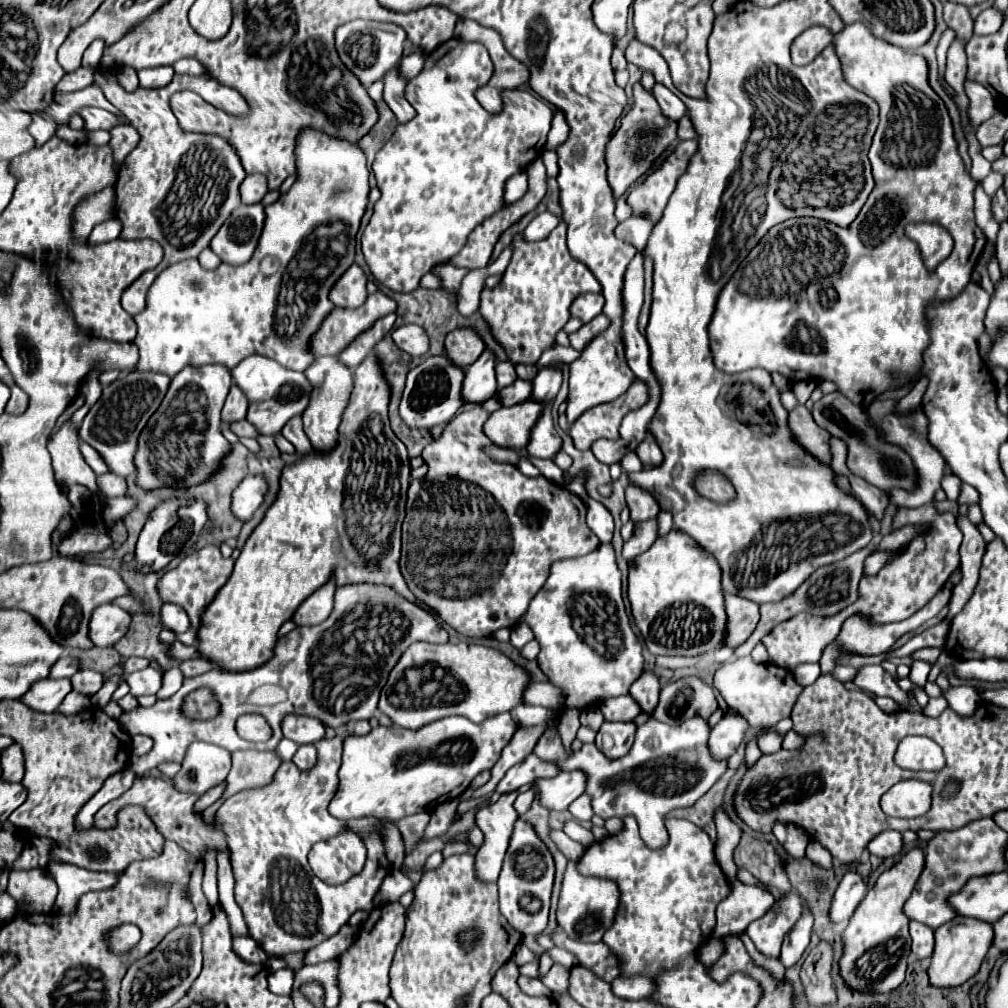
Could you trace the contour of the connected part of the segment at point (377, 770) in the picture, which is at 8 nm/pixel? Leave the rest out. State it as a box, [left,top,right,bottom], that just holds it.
[330,713,518,821]

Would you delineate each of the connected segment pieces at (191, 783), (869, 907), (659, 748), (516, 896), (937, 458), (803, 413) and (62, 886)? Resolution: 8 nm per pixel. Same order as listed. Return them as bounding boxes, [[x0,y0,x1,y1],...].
[[174,741,230,795],[840,845,924,991],[534,717,728,849],[498,823,554,935],[880,411,946,507],[788,405,832,463],[48,863,118,913]]

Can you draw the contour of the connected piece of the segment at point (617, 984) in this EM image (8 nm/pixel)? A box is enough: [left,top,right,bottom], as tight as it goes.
[612,977,654,999]

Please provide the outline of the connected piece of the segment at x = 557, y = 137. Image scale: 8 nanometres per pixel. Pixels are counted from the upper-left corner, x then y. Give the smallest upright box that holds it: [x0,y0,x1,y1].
[544,111,568,149]

